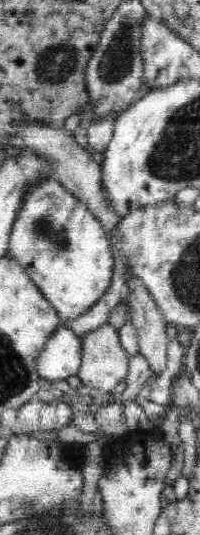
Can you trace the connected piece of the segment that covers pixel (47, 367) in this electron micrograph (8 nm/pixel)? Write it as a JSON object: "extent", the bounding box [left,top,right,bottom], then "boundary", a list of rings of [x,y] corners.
{"extent":[36,325,82,383],"boundary":[[[60,325],[45,343],[36,359],[41,378],[47,383],[78,375],[82,362],[82,339],[74,331]]]}

